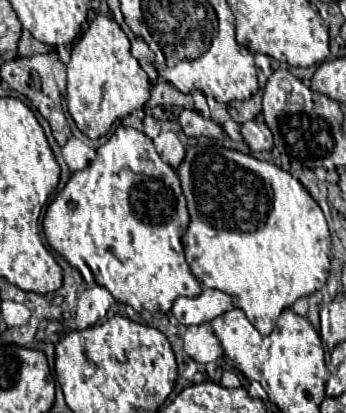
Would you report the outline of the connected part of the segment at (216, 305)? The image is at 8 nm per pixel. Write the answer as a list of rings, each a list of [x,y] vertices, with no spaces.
[[[205,288],[199,296],[195,298],[187,298],[181,296],[175,300],[171,312],[175,314],[175,318],[181,324],[203,324],[203,322],[211,322],[213,318],[233,310],[233,300],[229,294],[215,290],[215,288]]]

